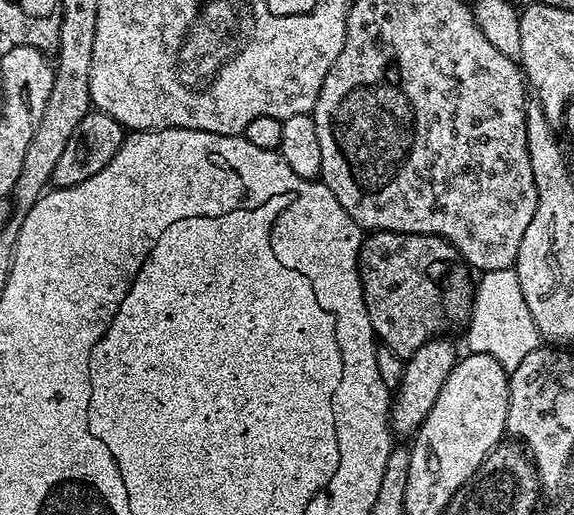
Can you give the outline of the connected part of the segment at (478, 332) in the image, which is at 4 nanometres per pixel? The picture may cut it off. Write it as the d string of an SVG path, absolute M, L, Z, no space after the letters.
M514 269L485 272L479 279L475 286L472 310L465 330L468 349L497 358L503 368L510 372L521 364L526 354L540 347L541 337L521 293Z

